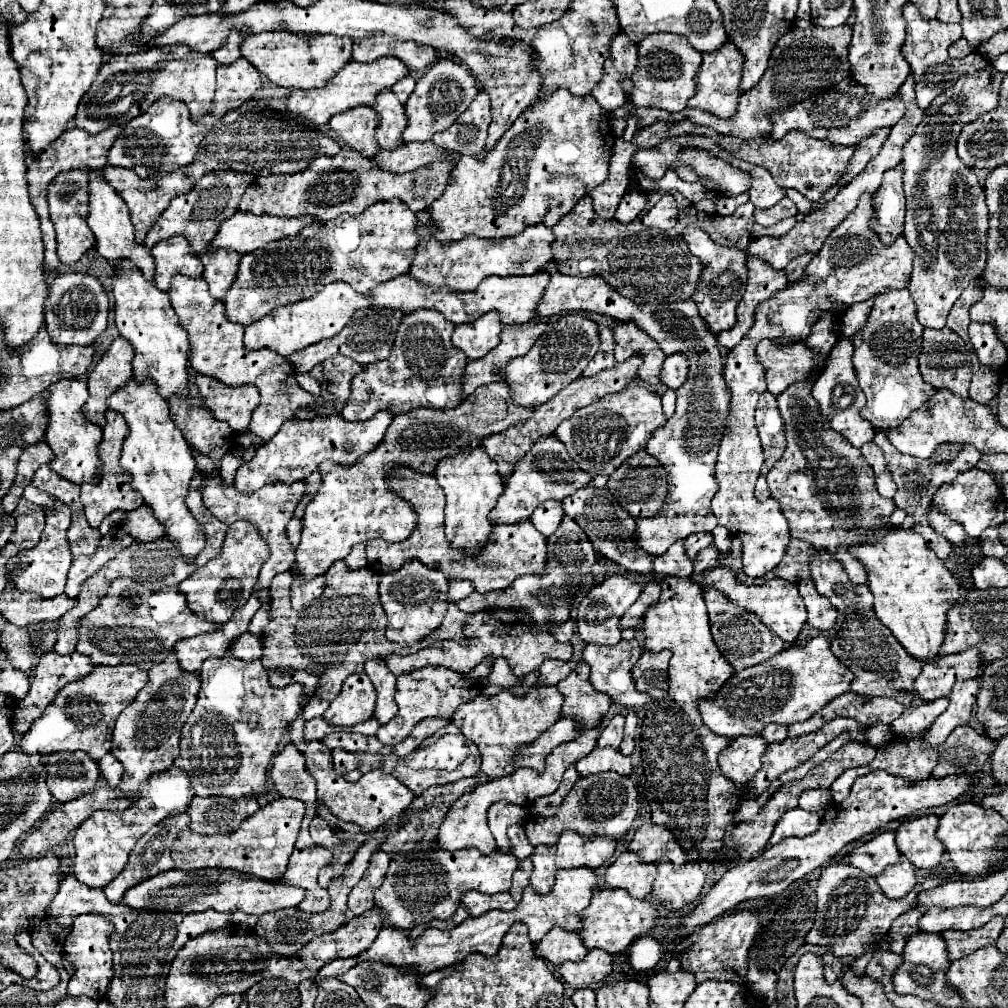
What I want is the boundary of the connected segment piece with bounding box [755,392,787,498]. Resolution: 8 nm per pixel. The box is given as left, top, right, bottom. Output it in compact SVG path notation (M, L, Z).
M765 392L759 398L759 406L755 412L755 424L757 424L759 438L761 438L763 452L765 452L765 462L763 462L761 476L759 476L757 486L755 486L755 494L757 494L757 498L769 498L769 488L767 488L765 476L771 470L771 466L783 456L785 446L787 446L783 418L779 414L779 408L777 408L773 394Z

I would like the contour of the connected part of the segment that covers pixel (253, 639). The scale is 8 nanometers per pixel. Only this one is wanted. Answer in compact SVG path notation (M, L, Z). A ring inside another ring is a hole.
M245 632L232 640L232 644L229 646L229 654L235 656L235 658L241 658L241 660L247 660L247 662L259 660L261 654L263 654L261 638Z

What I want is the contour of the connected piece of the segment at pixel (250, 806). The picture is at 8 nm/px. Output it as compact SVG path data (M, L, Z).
M195 796L187 808L191 816L189 828L199 834L229 834L235 832L245 818L253 816L257 808L259 802L255 798L231 800L221 796Z

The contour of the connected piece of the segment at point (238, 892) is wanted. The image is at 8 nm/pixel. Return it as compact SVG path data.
M201 868L201 870L169 870L157 874L131 890L127 890L122 903L131 908L141 910L159 910L159 912L247 912L261 916L265 912L275 912L279 908L297 906L305 898L305 890L297 886L287 886L277 880L261 880L253 876L239 876L237 870L217 870L217 868Z

